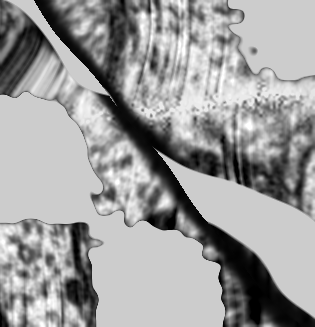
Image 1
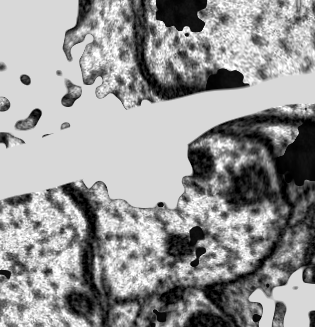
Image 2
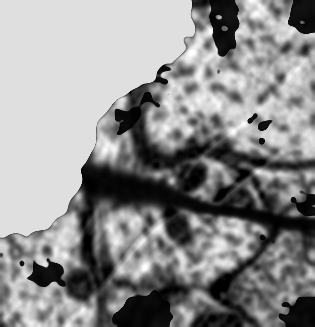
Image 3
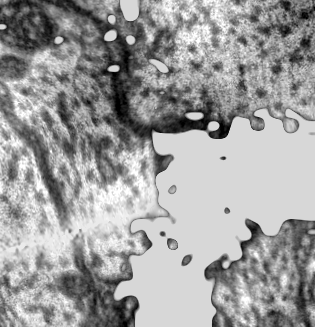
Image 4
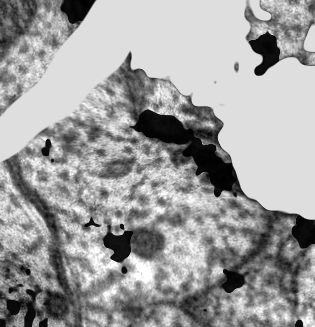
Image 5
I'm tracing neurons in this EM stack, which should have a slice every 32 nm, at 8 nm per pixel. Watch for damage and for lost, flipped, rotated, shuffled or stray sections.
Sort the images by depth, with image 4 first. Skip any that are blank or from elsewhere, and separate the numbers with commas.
4, 1, 2, 3, 5

